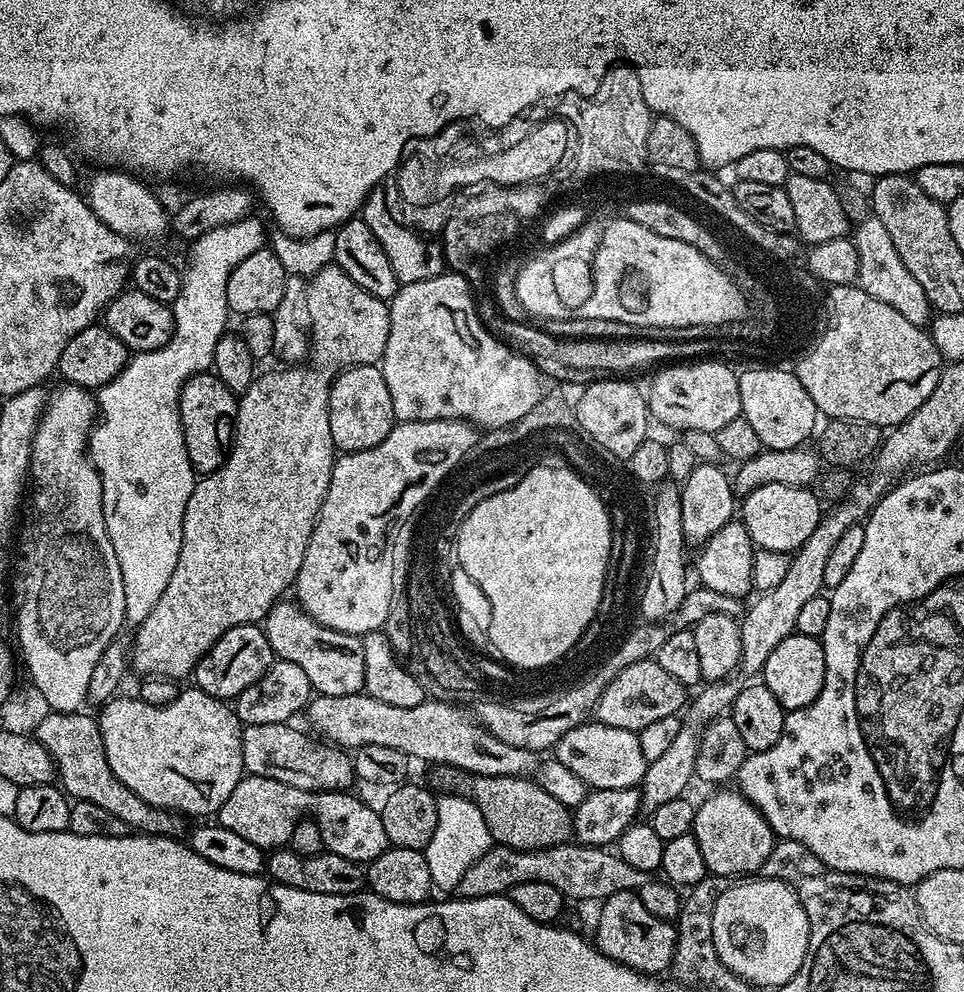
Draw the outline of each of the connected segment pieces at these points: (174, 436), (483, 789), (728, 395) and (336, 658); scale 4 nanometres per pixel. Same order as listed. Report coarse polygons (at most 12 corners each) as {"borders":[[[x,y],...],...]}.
{"borders":[[[249,214],[191,241],[170,342],[98,392],[86,451],[126,590],[154,610],[198,479],[180,391],[211,369]],[[441,767],[501,848],[573,839],[572,812],[535,779]],[[719,359],[664,366],[648,410],[716,433],[742,415],[740,377]],[[278,602],[262,627],[321,696],[364,692],[364,642]]]}

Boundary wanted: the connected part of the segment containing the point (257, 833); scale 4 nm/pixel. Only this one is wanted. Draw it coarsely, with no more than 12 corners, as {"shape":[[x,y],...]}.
{"shape":[[245,775],[218,823],[280,850],[305,818],[324,848],[370,862],[390,847],[351,791],[307,792]]}

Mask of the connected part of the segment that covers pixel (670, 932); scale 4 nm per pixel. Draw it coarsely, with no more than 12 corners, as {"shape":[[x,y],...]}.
{"shape":[[636,892],[607,896],[594,943],[645,974],[671,969],[678,931]]}

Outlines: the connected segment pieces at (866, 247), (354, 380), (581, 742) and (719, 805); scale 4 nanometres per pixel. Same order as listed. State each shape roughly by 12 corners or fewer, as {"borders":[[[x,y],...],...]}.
{"borders":[[[879,218],[855,221],[858,287],[927,325],[926,290]],[[374,364],[328,391],[333,449],[370,450],[398,421]],[[585,722],[554,759],[589,789],[634,788],[648,759],[630,730]],[[739,790],[699,801],[691,833],[713,876],[759,873],[772,827]]]}

